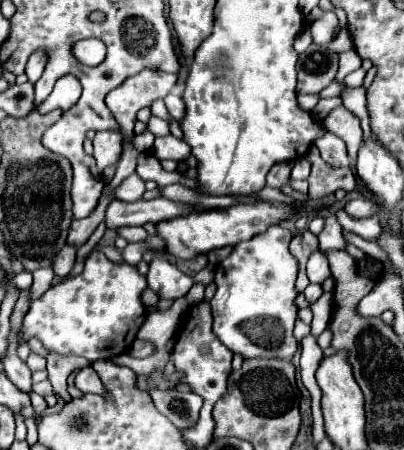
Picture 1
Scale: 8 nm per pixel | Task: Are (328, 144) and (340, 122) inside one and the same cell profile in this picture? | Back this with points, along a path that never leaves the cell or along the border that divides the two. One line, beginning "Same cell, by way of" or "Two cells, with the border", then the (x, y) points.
Two cells, with the border (327, 131), (330, 131), (332, 134), (335, 134), (336, 136), (339, 136), (346, 143), (347, 155), (349, 161), (351, 162), (351, 166)

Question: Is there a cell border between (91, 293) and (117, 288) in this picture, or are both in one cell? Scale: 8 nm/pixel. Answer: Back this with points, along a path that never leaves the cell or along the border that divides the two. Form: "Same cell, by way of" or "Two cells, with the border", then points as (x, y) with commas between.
Same cell, by way of (104, 290)

